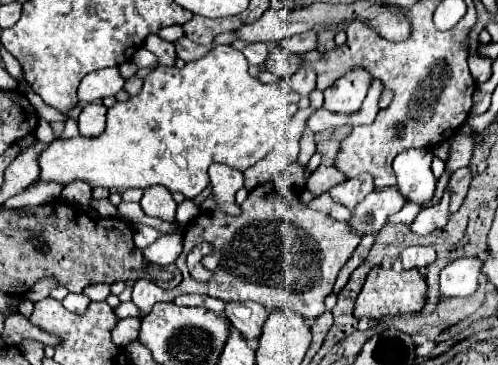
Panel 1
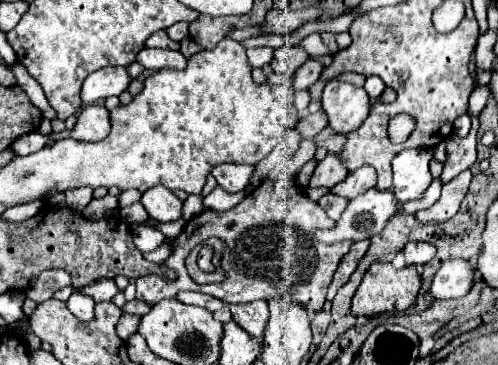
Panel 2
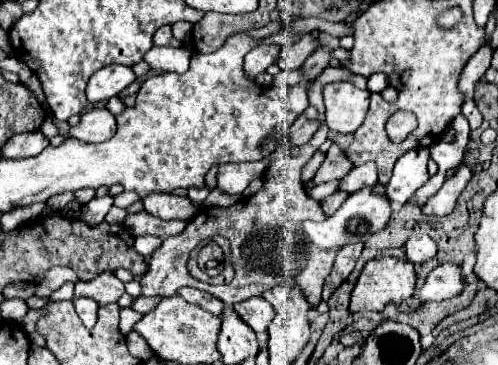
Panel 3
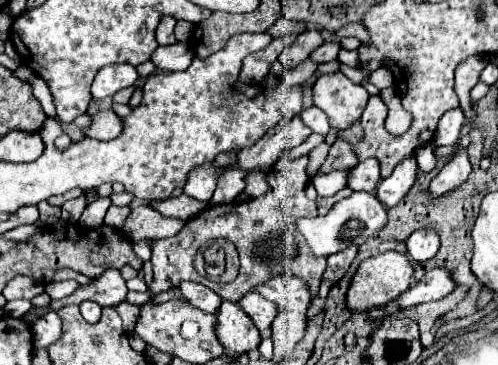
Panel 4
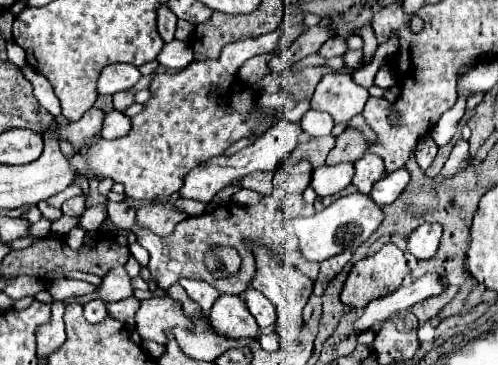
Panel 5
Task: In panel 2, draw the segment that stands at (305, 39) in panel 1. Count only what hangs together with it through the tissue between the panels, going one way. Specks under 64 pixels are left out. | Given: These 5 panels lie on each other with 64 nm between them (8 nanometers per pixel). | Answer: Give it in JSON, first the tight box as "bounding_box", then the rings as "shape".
{"bounding_box":[298,33,330,57],"shape":[[[312,33],[305,37],[298,46],[302,47],[309,56],[316,57],[320,55],[330,55],[330,52],[318,33]]]}

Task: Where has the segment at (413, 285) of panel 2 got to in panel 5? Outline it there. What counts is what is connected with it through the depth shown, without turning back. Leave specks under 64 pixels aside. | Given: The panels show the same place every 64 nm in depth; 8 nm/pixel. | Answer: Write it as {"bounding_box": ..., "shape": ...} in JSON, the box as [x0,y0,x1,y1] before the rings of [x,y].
{"bounding_box":[342,244,410,310],"shape":[[[386,244],[380,252],[376,252],[372,258],[364,258],[356,262],[348,274],[348,280],[342,290],[342,302],[354,310],[362,310],[368,306],[370,300],[376,300],[380,296],[386,296],[402,286],[404,278],[410,274],[410,268],[406,264],[404,252],[396,248],[394,244]]]}

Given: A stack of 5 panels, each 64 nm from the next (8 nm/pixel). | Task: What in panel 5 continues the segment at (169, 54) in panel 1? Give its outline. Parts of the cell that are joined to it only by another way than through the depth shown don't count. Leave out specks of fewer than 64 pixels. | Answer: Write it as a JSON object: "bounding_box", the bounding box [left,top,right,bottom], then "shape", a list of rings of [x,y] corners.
{"bounding_box":[158,6,176,42],"shape":[[[162,6],[158,10],[158,34],[164,42],[172,42],[174,40],[174,28],[176,28],[176,16],[166,8]]]}

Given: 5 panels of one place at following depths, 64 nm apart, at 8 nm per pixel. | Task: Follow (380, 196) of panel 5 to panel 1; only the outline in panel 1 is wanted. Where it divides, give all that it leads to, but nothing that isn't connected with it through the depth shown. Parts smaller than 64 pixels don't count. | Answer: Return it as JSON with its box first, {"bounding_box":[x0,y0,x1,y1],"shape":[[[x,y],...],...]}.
{"bounding_box":[394,148,436,202],"shape":[[[428,148],[422,150],[408,150],[396,156],[394,172],[398,178],[400,192],[412,202],[428,202],[434,196],[436,178],[430,170],[434,154]]]}

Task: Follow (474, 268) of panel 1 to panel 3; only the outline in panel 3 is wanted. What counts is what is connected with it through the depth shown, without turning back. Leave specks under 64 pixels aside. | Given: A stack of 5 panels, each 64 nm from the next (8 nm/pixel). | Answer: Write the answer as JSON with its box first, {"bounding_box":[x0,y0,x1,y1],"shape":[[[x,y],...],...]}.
{"bounding_box":[416,262,466,302],"shape":[[[446,262],[434,268],[424,284],[424,288],[416,290],[420,302],[434,302],[434,300],[448,300],[458,296],[464,290],[466,282],[462,270],[454,262]]]}

